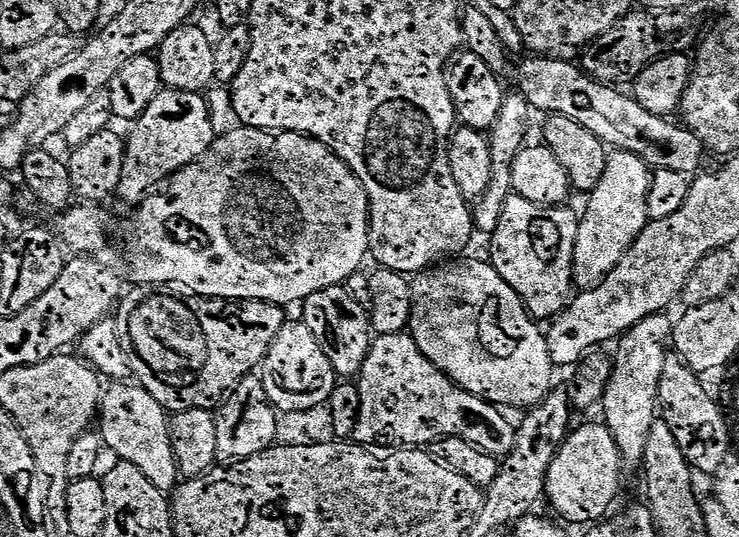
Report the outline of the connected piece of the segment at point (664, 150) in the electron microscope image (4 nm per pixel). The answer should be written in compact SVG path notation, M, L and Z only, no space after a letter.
M536 54L533 60L520 64L520 86L518 92L528 100L532 110L554 116L574 118L578 126L586 126L609 149L634 153L655 170L678 170L685 174L701 171L700 163L706 157L706 149L692 131L675 119L650 114L627 91L610 84L599 84L575 63L567 64L567 59L553 58L547 54Z

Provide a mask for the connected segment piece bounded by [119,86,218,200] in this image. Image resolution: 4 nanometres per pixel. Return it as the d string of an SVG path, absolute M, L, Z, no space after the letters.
M171 86L165 87L158 95L154 98L154 102L150 102L150 106L146 106L146 110L138 119L131 125L132 133L127 133L126 136L126 147L124 149L124 161L122 162L122 178L124 179L124 194L120 200L125 196L128 197L138 197L140 196L141 189L150 187L153 185L153 181L164 176L165 173L168 173L172 168L182 170L187 164L192 164L196 162L200 156L207 156L213 151L214 141L217 139L218 134L210 126L210 110L208 109L207 99L199 91L190 92L184 88L174 88Z

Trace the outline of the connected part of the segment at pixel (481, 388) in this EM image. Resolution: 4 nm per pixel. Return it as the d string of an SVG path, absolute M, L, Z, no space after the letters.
M472 260L469 264L444 267L417 275L420 277L411 285L410 335L416 339L418 350L422 350L424 357L434 362L434 366L438 366L438 370L446 373L458 387L465 388L475 396L481 396L501 409L516 407L528 410L539 404L553 391L554 365L548 349L548 337L528 312L523 298L507 284L491 262L484 261L483 264L480 260Z

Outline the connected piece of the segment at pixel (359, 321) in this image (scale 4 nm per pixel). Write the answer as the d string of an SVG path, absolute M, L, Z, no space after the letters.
M341 286L310 294L310 298L302 304L302 322L312 331L314 338L318 338L322 354L330 358L330 364L334 366L337 377L356 378L366 362L366 354L372 345L374 333L369 309L365 305L363 308L346 289L347 287Z

